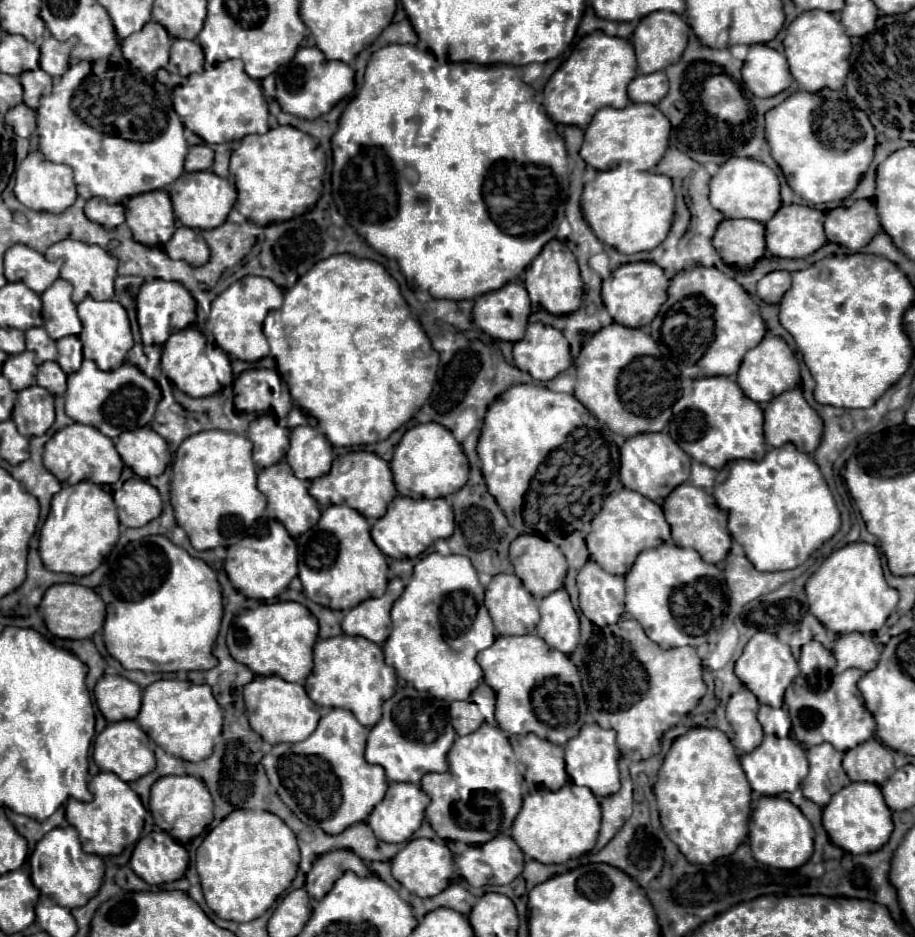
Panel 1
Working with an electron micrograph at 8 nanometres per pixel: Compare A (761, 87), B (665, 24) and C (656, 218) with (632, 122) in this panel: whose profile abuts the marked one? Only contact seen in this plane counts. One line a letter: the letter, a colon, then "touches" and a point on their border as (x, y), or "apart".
A: apart
B: apart
C: touches (627, 163)

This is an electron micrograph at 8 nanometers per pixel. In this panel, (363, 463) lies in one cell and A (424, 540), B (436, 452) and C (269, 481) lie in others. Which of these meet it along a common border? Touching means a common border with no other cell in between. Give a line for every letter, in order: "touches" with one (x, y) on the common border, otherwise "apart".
A: touches (385, 510)
B: touches (392, 478)
C: touches (313, 496)

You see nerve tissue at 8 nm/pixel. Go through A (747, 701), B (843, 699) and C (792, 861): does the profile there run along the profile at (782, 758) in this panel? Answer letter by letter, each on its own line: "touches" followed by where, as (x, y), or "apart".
A: touches (757, 746)
B: touches (799, 742)
C: touches (768, 795)

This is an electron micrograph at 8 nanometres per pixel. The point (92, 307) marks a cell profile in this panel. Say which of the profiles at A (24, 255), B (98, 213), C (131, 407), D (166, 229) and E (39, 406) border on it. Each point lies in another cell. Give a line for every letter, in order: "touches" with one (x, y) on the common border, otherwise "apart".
A: apart
B: apart
C: touches (101, 368)
D: apart
E: apart

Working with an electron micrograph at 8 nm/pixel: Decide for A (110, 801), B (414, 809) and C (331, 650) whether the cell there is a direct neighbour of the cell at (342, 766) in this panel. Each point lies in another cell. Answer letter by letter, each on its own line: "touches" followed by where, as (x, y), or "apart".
A: apart
B: touches (379, 802)
C: touches (350, 712)

